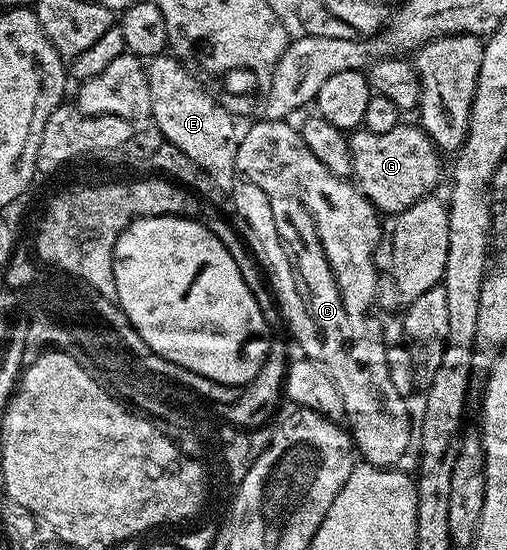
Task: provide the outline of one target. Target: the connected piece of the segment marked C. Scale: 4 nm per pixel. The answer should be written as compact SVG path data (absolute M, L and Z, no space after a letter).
M266 117L260 118L260 123L255 123L251 128L246 132L245 130L242 132L241 138L239 140L239 148L237 149L237 157L235 158L235 180L233 181L233 185L229 188L229 199L231 195L231 199L235 202L235 211L237 214L243 218L243 223L245 226L251 230L251 235L255 238L255 243L259 246L259 251L257 250L258 258L261 260L262 266L265 268L266 278L269 280L269 286L277 296L277 306L281 312L282 318L285 320L287 318L287 323L291 326L291 335L293 338L299 342L299 347L304 356L306 358L312 359L314 363L319 363L324 367L325 370L329 373L329 377L333 377L333 385L337 385L337 393L341 393L341 401L343 402L343 419L345 420L346 430L349 432L352 440L353 446L361 456L362 462L371 463L374 467L390 467L394 468L396 466L395 463L399 458L402 457L403 454L407 451L407 446L412 446L413 443L413 419L411 423L411 411L407 408L408 400L401 393L397 393L397 389L393 389L393 381L389 381L389 365L387 364L387 349L388 344L386 342L383 343L383 327L379 324L380 316L377 314L376 306L375 306L375 286L377 285L377 281L379 280L379 275L377 274L377 270L375 271L375 242L379 239L379 219L381 220L380 212L376 211L375 206L373 206L368 199L363 195L362 191L359 190L358 187L355 186L354 182L348 181L347 179L339 179L333 173L329 173L329 169L325 169L325 165L321 165L321 161L317 161L317 157L313 157L313 153L309 153L309 149L305 145L305 141L299 135L298 130L293 126L290 127L290 122L281 120L281 119L268 119Z

